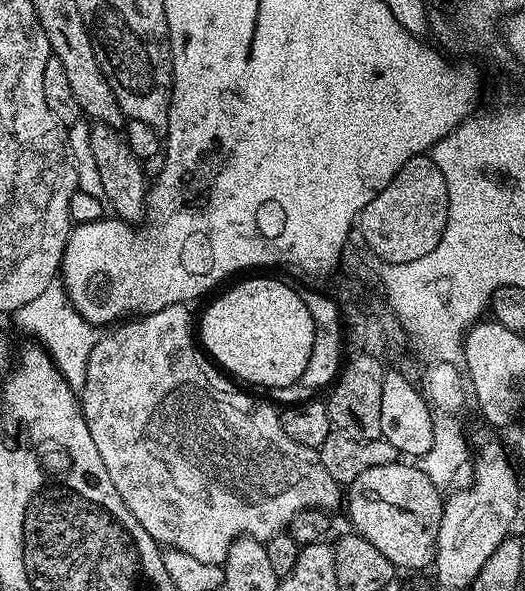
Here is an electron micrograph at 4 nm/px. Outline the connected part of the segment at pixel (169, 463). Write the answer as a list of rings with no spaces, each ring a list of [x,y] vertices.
[[[183,304],[161,308],[161,312],[145,314],[116,325],[107,332],[112,334],[104,333],[89,356],[88,370],[85,372],[85,382],[81,389],[81,405],[85,424],[89,424],[89,436],[93,436],[93,444],[97,444],[97,453],[105,463],[105,472],[109,472],[109,480],[113,480],[117,496],[125,500],[125,508],[129,508],[129,512],[137,516],[141,528],[145,528],[145,532],[149,532],[149,536],[153,536],[153,540],[158,542],[160,547],[168,550],[179,549],[204,564],[222,566],[229,548],[239,538],[250,536],[266,544],[273,536],[286,531],[287,525],[293,520],[293,516],[297,516],[297,512],[305,512],[309,508],[334,511],[334,506],[341,502],[341,483],[332,474],[325,472],[325,464],[321,464],[318,449],[299,446],[289,440],[285,428],[281,428],[278,409],[274,410],[273,407],[266,406],[261,399],[238,390],[243,388],[236,385],[218,365],[213,364],[197,341],[196,315],[191,315],[187,310],[190,309]]]

